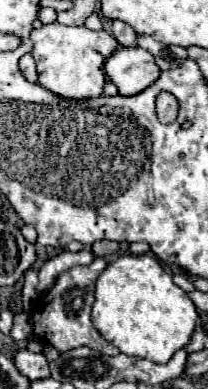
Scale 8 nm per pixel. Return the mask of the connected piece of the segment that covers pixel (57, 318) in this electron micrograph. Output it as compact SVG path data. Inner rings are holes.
M95 258L89 266L75 266L67 272L63 272L55 286L43 294L41 302L37 304L37 308L31 312L31 324L35 330L35 336L43 342L43 344L51 344L55 346L59 352L67 352L71 348L79 348L79 346L87 346L87 348L95 348L107 356L117 356L119 348L115 348L111 342L107 342L97 328L91 324L91 306L95 302L95 282L97 276L105 270L107 262L105 258ZM75 296L83 298L83 308L79 310L79 314L69 316L69 304Z

